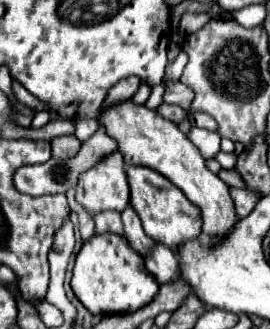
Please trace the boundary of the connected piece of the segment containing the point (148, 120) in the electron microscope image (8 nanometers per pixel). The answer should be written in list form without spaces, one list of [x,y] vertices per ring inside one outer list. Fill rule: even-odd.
[[[132,100],[104,110],[98,122],[102,122],[108,134],[112,134],[120,142],[120,152],[126,164],[156,168],[186,194],[186,198],[200,210],[202,234],[210,238],[226,238],[234,232],[240,218],[236,214],[230,188],[208,170],[202,154],[196,150],[190,138],[180,132],[176,124],[168,122],[158,112],[152,112],[146,106],[132,104]]]

